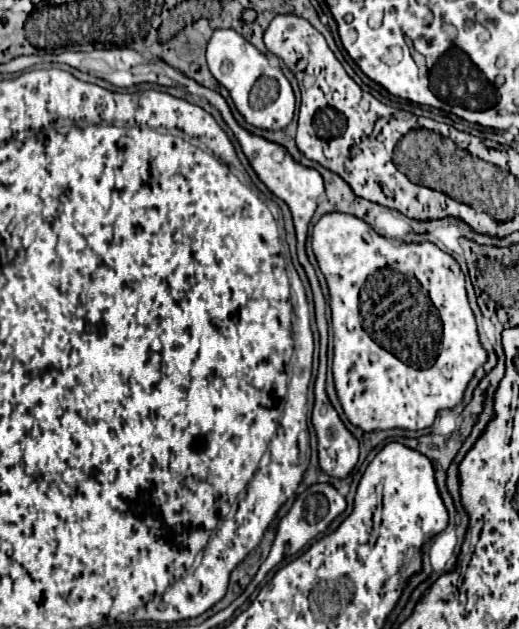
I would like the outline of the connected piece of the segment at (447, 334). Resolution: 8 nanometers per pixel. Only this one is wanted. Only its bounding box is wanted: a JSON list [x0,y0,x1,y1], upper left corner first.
[311,213,489,433]

